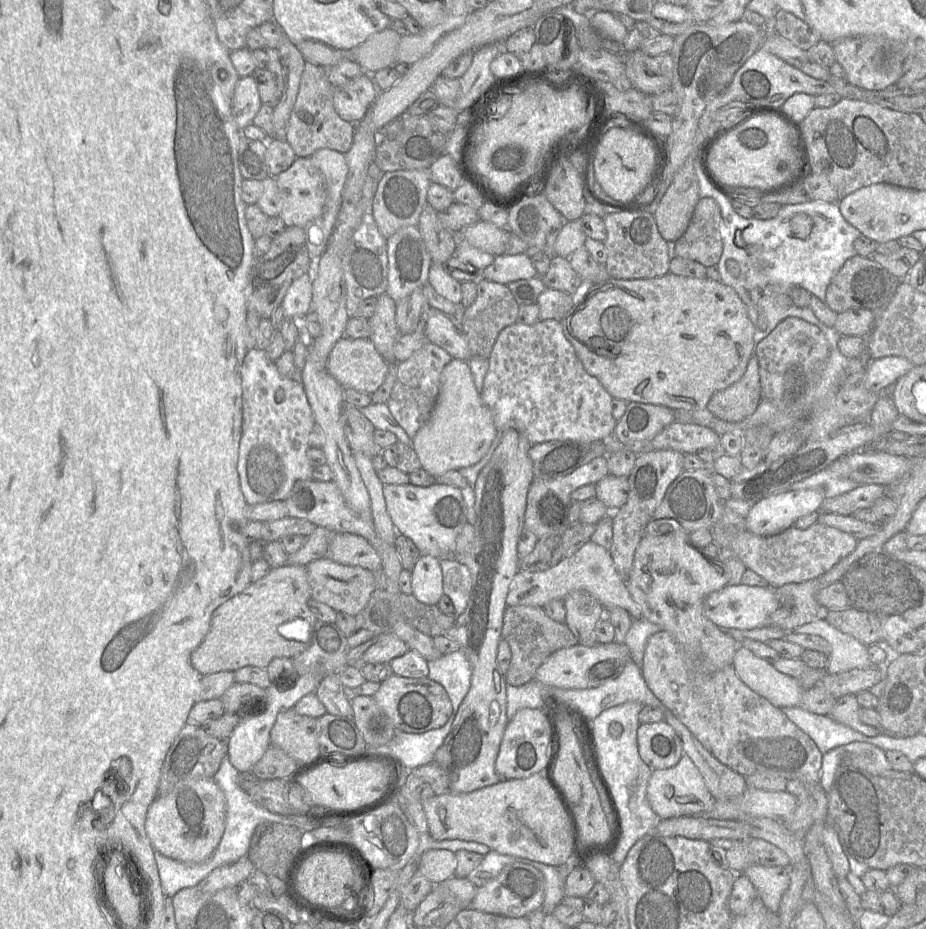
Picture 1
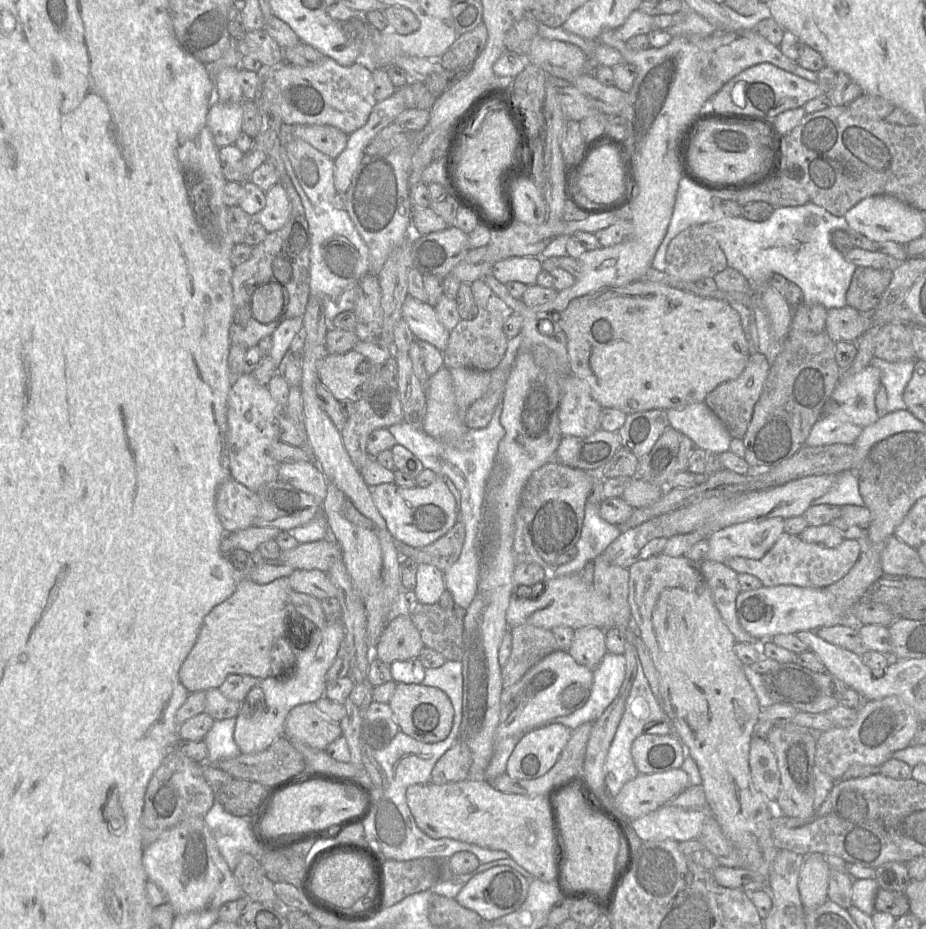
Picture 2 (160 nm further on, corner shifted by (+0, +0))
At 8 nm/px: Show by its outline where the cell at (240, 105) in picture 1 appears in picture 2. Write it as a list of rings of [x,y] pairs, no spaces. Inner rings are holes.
[[[215,102],[211,105],[207,124],[218,149],[233,144],[242,131],[243,103]]]

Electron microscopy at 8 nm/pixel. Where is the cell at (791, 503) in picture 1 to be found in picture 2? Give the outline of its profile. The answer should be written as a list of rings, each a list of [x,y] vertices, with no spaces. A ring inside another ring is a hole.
[[[780,517],[734,524],[710,535],[705,560],[725,563],[733,557],[762,558],[784,532]]]

